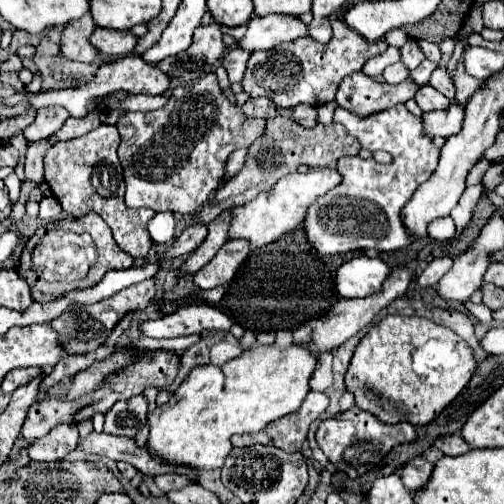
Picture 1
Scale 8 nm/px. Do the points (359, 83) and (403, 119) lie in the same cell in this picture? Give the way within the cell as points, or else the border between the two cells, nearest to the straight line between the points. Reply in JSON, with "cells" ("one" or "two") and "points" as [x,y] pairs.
{"cells":"two","points":[[338,107],[347,109],[355,116],[366,118],[374,115],[374,113],[378,114],[388,109],[393,109],[396,105],[405,104]]}

